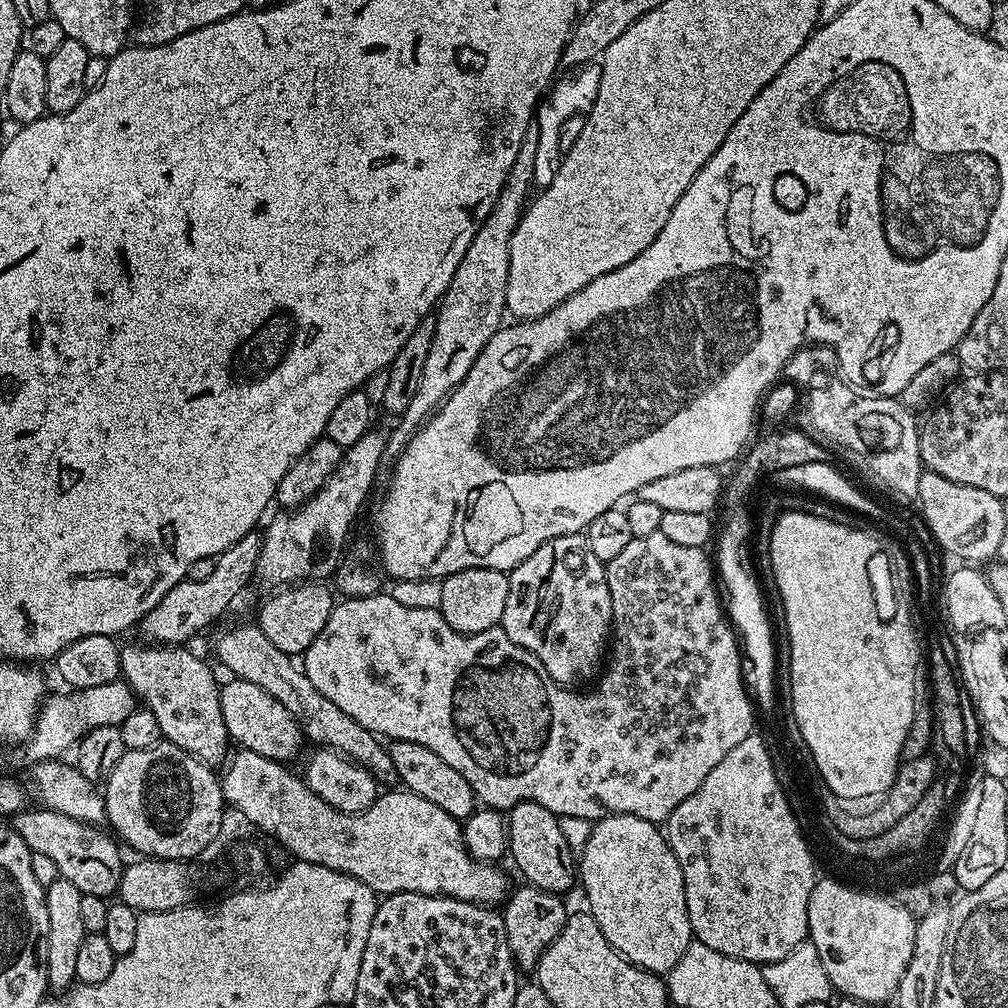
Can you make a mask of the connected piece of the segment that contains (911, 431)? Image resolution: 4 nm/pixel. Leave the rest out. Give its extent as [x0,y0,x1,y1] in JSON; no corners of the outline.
[786,346,925,501]

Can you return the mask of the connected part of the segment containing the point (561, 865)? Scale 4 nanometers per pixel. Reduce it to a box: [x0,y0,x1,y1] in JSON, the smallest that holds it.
[507,802,578,894]

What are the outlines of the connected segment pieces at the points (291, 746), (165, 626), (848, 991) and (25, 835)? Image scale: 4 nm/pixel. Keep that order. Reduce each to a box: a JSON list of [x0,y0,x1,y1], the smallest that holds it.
[[220,678,306,762],[138,531,261,646],[808,881,917,1006],[10,806,126,898]]

